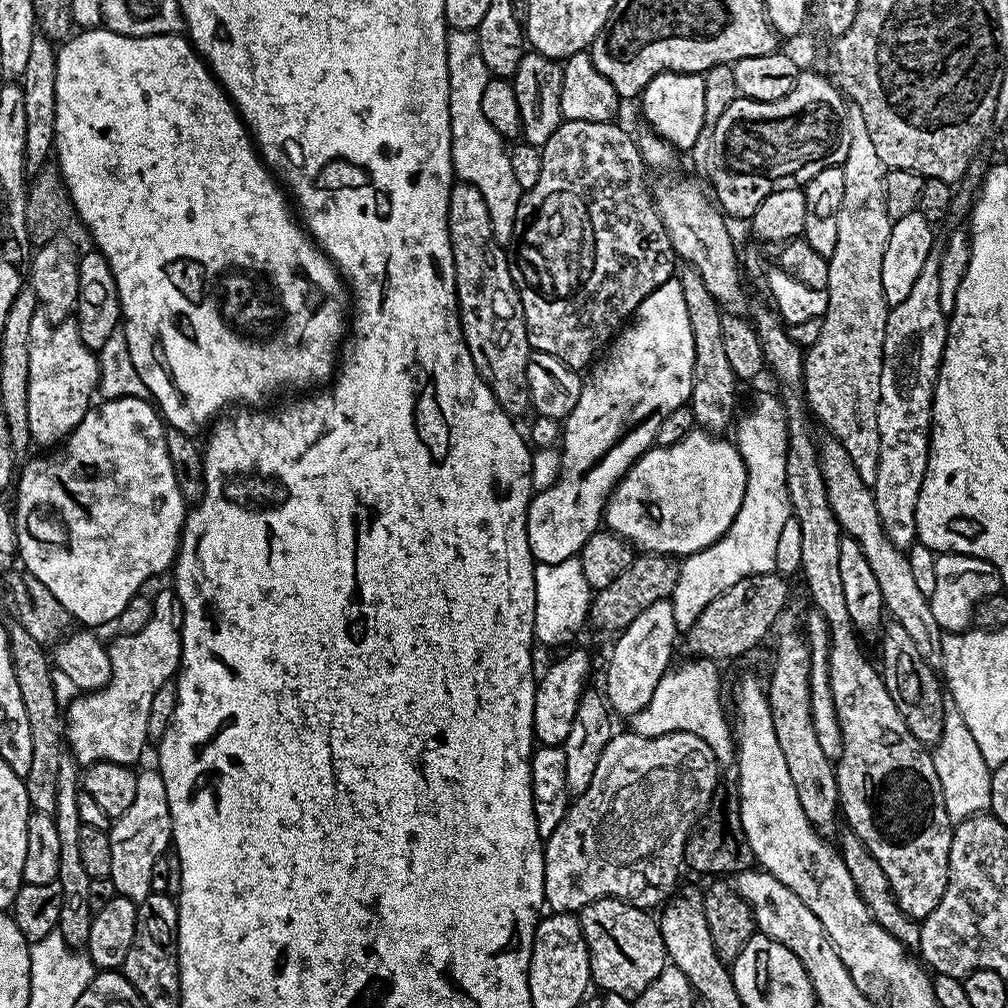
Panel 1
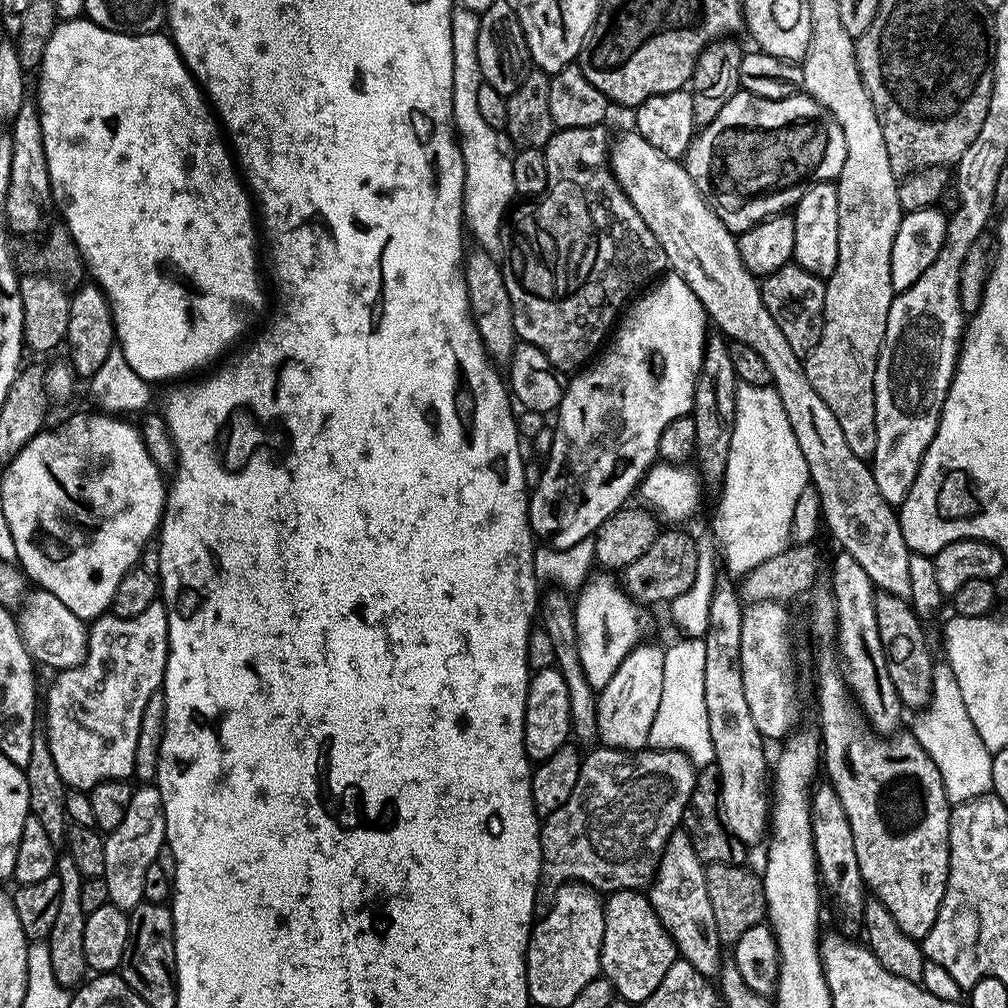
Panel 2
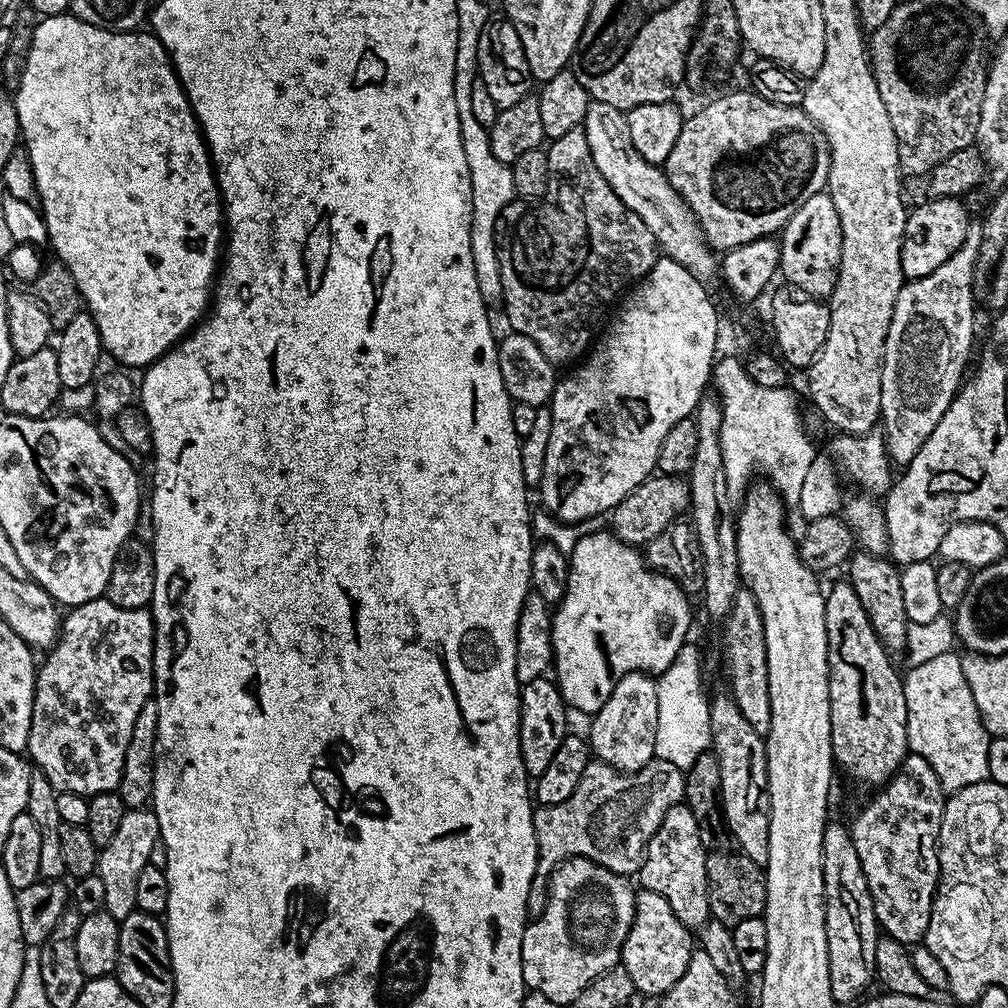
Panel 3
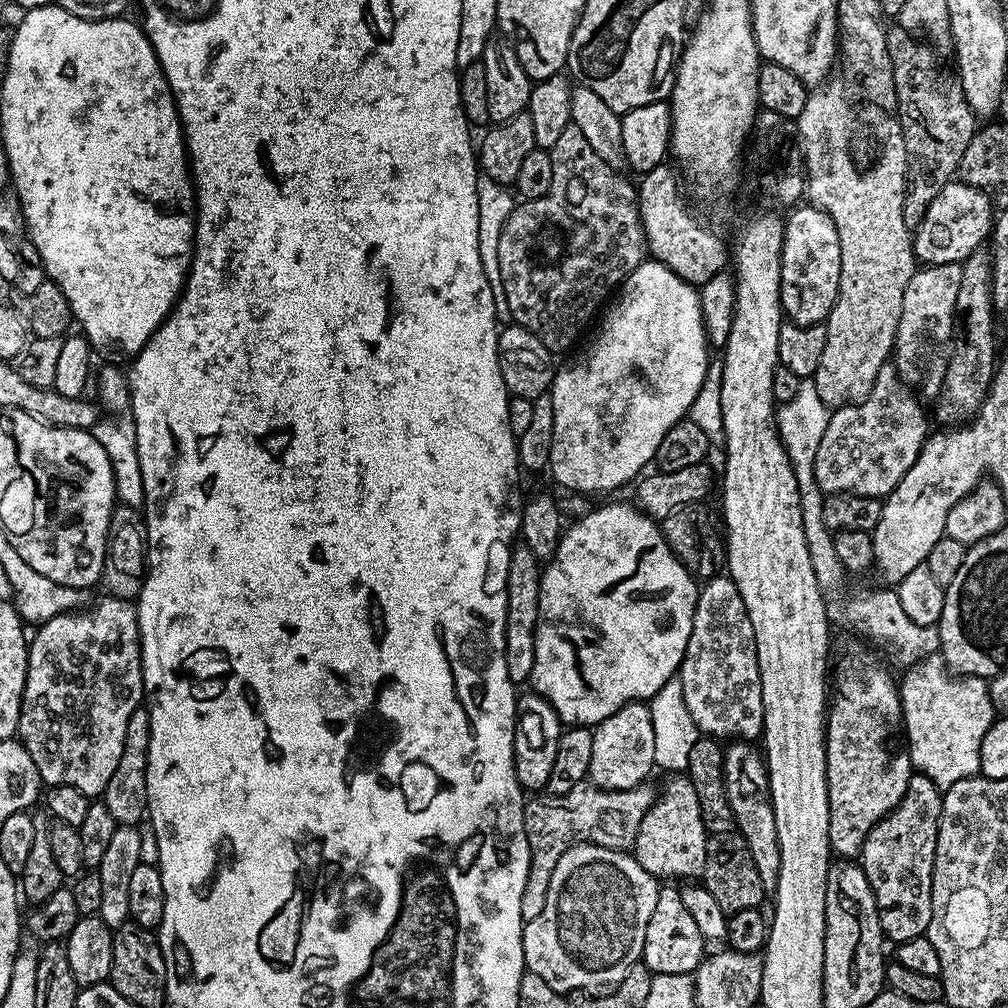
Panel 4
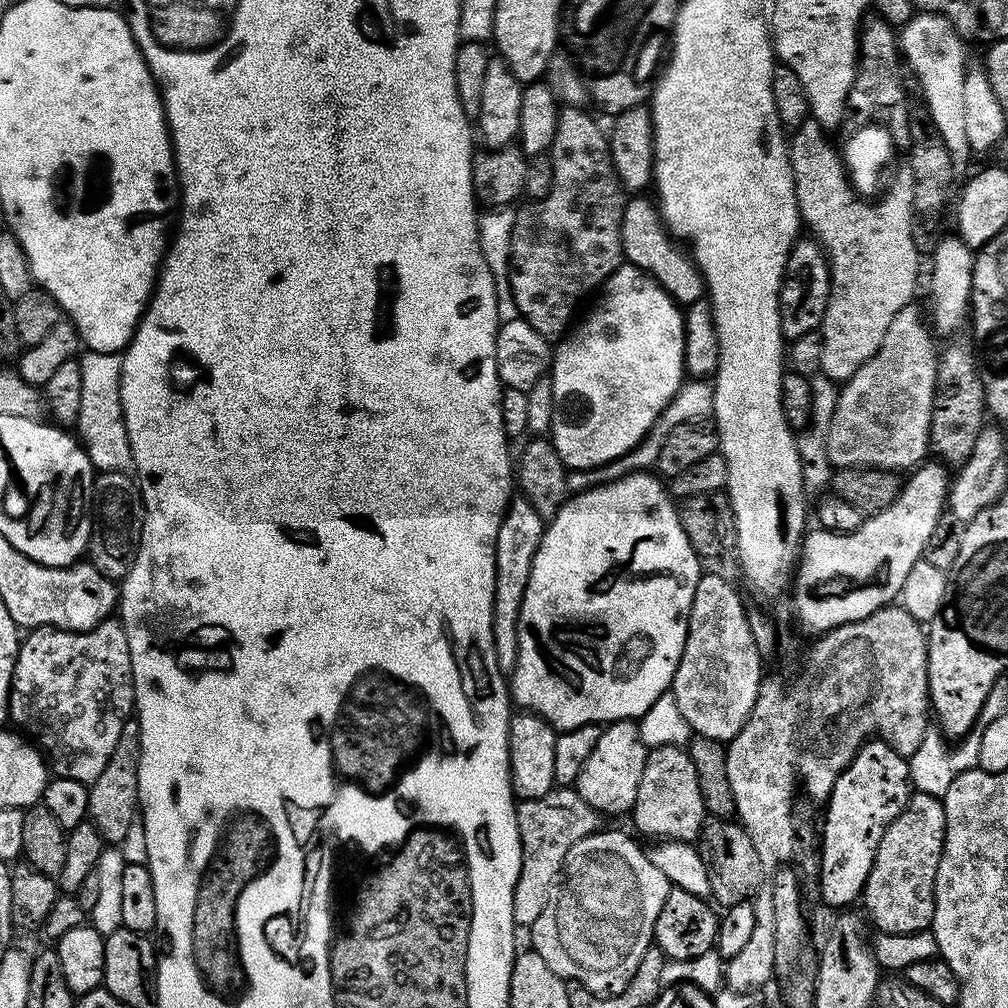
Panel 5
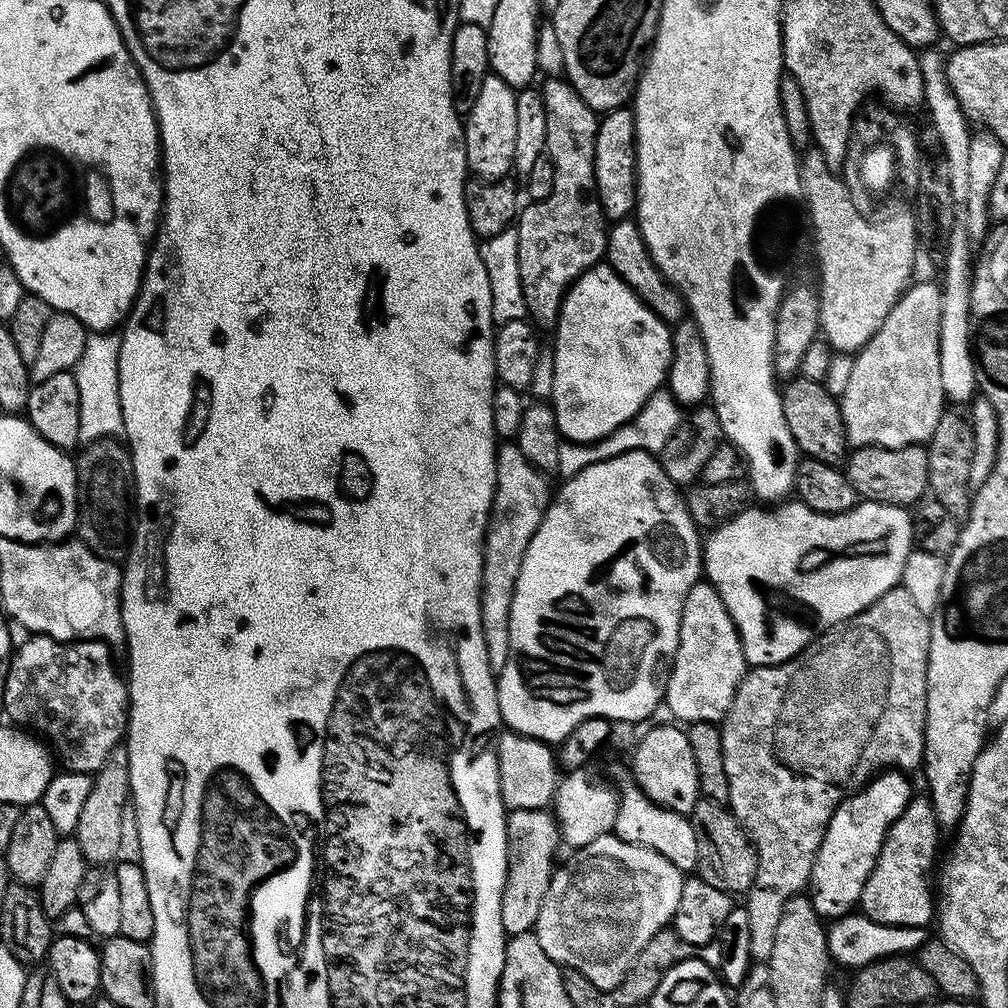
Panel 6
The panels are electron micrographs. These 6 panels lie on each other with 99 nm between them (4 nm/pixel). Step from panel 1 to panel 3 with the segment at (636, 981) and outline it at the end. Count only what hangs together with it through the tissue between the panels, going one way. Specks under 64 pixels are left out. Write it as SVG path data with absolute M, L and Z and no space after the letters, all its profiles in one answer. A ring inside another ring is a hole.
M637 891L634 922L628 931L624 949L620 951L622 967L626 974L630 974L630 982L634 982L636 992L640 996L663 997L674 986L674 982L686 974L693 951L693 933L682 926L682 922L678 922L674 910L670 910L670 902L666 902L662 894Z

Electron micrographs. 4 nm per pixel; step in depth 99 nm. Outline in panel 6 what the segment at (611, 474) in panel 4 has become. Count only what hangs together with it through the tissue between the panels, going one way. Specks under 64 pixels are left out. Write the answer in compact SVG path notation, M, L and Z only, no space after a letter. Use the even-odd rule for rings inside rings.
M606 262L595 264L590 270L582 273L573 284L569 284L568 293L565 294L564 301L560 307L560 318L556 322L554 335L556 335L553 354L554 386L550 403L556 415L558 430L565 441L574 444L595 444L597 440L606 438L611 432L618 430L621 426L628 423L629 420L633 420L638 414L638 410L642 410L645 402L665 383L666 373L672 361L672 328L665 324L662 318L658 318L658 314L650 311L640 301L638 294L634 294L632 287L626 282L622 282L622 278L618 278L616 271Z

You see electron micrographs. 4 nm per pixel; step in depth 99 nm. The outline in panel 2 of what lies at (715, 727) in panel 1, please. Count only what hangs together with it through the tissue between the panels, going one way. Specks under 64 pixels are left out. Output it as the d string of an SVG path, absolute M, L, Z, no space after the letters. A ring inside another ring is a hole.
M665 651L662 702L658 702L658 714L654 714L648 739L653 749L669 748L686 753L697 769L709 767L714 761L710 722L706 722L705 670L706 658L702 654Z

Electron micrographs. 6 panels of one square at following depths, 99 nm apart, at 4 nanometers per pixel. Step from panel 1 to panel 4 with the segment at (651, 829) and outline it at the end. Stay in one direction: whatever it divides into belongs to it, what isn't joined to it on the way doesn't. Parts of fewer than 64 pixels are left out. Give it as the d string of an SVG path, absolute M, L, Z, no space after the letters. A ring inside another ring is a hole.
M585 782L561 796L536 794L525 803L524 829L530 846L530 870L526 874L526 890L522 890L522 918L525 922L542 914L550 874L554 874L558 858L562 858L565 850L577 841L621 850L635 845L638 826L642 826L642 818L646 818L654 799L654 788L652 792L650 785L645 782L630 790L606 790Z

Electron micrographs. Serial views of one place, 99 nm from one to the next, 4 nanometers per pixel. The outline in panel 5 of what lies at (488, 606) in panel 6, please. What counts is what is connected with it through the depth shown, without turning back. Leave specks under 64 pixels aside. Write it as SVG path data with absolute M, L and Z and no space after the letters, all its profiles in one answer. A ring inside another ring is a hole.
M523 498L509 503L504 520L500 523L496 539L496 604L492 614L492 633L496 636L496 661L501 672L511 673L516 664L516 619L522 606L530 566L540 545L546 527L545 521Z

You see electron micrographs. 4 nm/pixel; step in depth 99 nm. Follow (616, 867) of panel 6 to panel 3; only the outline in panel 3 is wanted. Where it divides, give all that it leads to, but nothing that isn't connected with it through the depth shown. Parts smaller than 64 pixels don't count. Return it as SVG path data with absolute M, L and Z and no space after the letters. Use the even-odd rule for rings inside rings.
M576 856L573 860L567 860L556 867L548 881L548 901L544 907L544 912L542 915L535 917L524 930L524 937L522 938L522 974L524 975L525 989L546 994L546 998L550 998L550 1002L558 1002L562 1006L567 1006L586 985L599 980L603 972L609 972L610 969L621 963L620 951L624 949L624 943L636 913L637 889L635 887L631 888L628 884L631 883L625 877L618 875L617 872L611 872L601 864L596 864L593 860L587 860L581 856Z

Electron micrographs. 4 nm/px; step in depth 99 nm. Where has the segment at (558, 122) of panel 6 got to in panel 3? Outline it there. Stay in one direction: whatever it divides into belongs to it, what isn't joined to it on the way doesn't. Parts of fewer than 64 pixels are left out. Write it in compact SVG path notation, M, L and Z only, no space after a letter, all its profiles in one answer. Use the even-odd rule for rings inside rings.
M583 127L569 130L562 138L551 141L546 151L552 177L548 193L537 207L541 208L536 212L536 224L520 216L514 217L508 228L508 241L499 245L504 295L502 312L508 315L507 327L511 331L529 336L550 363L563 366L571 360L579 361L589 351L604 311L615 302L620 291L623 293L648 275L656 265L658 245L654 234L646 230L646 222L628 209L622 198L610 190L610 182L598 174L598 166L594 166L594 158L590 158L590 142L586 142Z

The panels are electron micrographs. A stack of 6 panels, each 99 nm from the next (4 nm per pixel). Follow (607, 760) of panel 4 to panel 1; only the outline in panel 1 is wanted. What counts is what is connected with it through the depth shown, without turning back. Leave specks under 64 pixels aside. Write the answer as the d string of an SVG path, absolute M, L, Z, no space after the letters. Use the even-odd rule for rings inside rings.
M665 598L646 606L642 614L633 616L630 626L626 626L615 637L616 645L608 660L608 681L605 682L603 691L606 693L609 709L617 717L636 716L650 702L650 698L654 698L658 682L673 663L671 660L672 647L676 644L676 624L678 617L672 609L671 599Z

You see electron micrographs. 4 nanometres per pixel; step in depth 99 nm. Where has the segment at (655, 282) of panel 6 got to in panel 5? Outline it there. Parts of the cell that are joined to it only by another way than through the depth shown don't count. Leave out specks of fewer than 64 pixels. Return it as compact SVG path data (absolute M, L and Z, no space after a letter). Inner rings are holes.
M644 194L633 195L624 205L622 250L625 261L658 282L676 304L687 306L705 299L706 285L696 267L696 261L673 239L660 215L659 207L646 197Z

